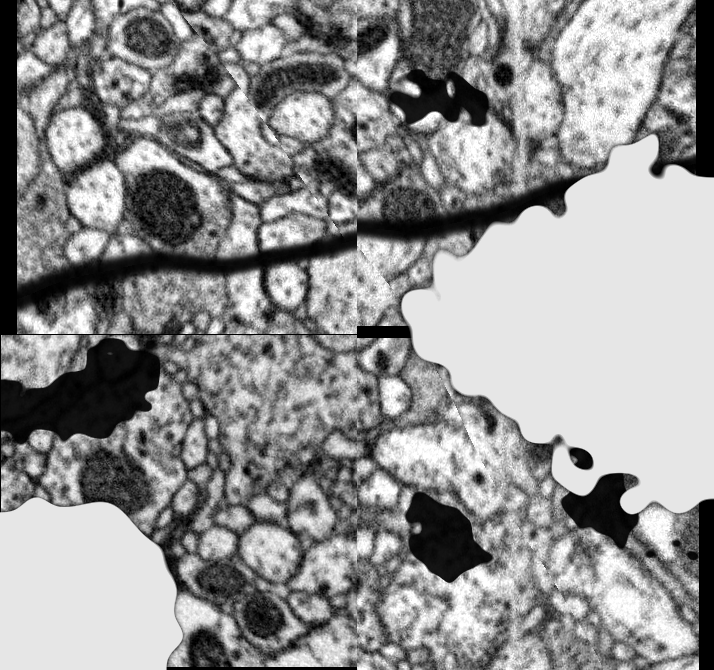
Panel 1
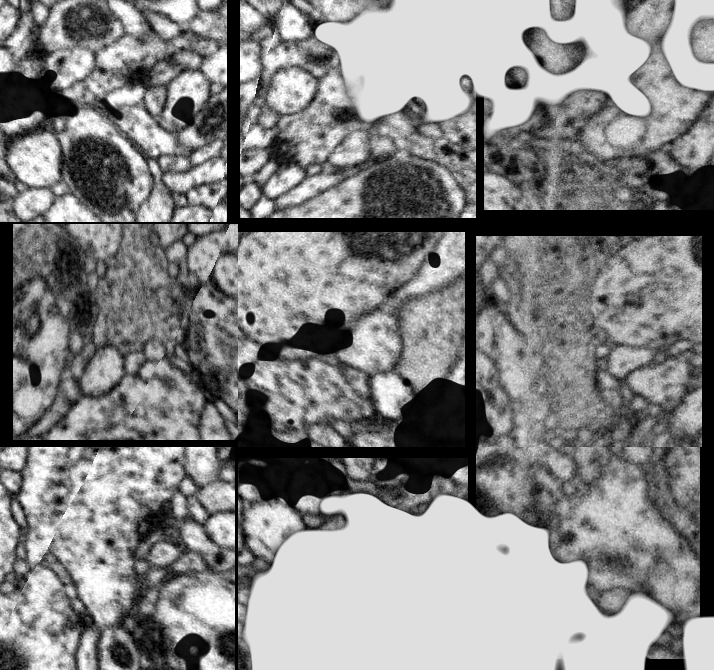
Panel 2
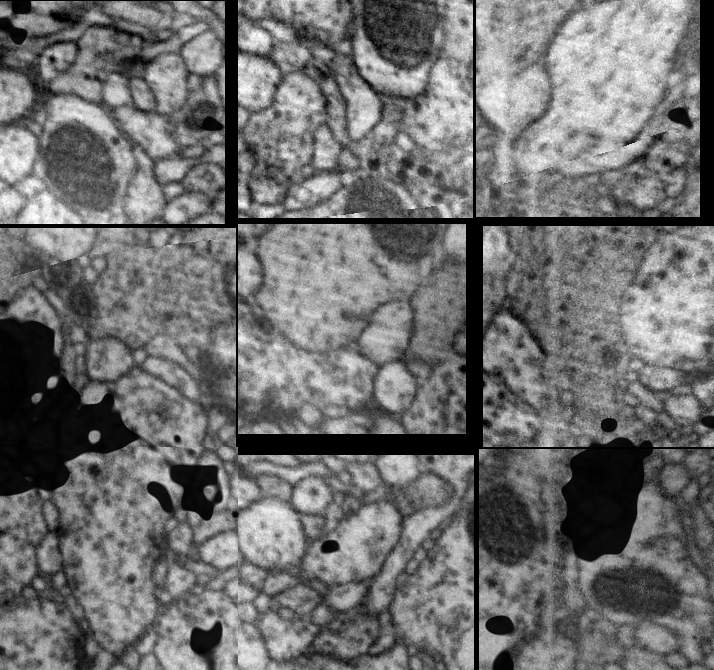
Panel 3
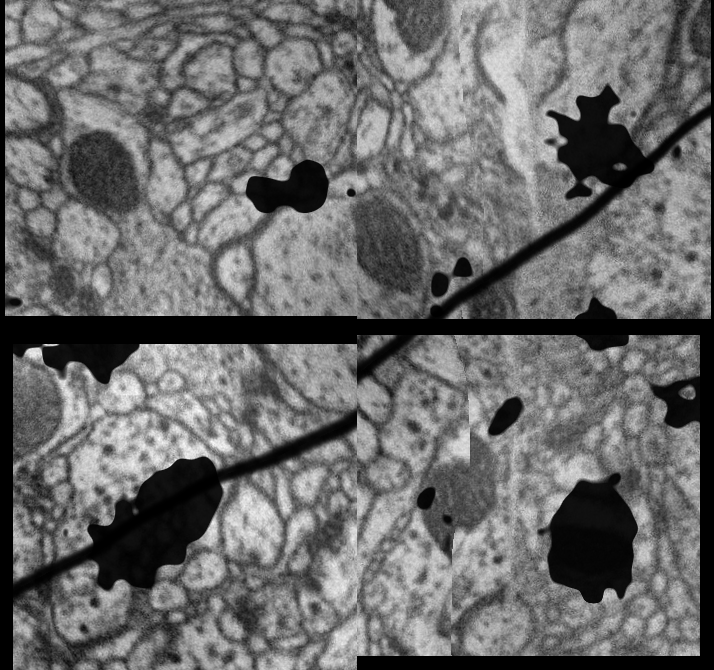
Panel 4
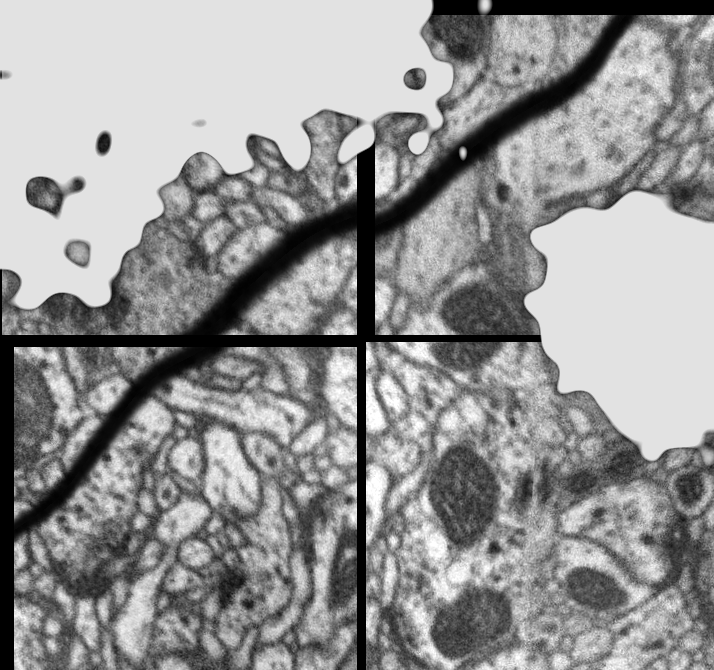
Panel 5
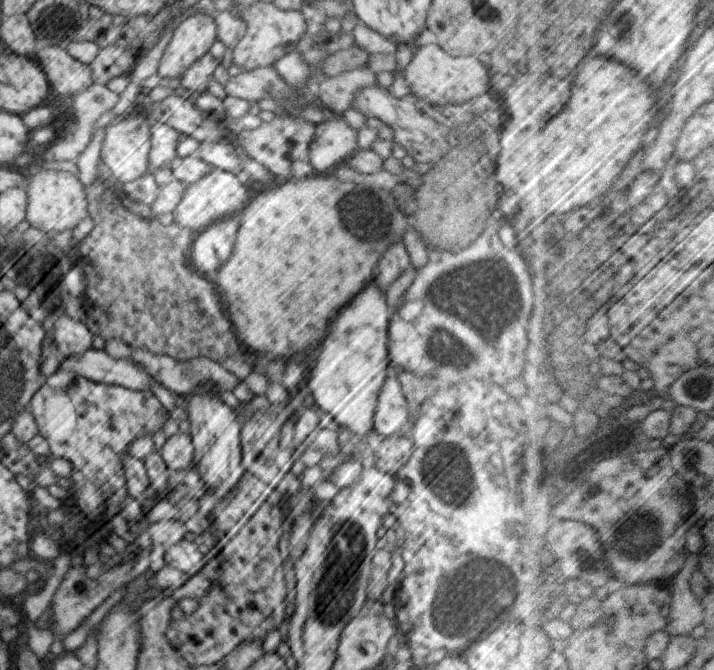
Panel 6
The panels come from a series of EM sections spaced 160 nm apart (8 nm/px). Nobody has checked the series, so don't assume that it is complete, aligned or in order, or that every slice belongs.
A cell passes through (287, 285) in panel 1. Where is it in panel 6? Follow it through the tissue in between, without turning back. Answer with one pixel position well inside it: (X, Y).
(211, 249)

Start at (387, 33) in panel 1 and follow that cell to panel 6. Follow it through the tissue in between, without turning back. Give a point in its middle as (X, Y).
(335, 141)

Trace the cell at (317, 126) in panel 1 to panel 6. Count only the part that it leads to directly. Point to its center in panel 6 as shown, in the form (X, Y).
(271, 34)

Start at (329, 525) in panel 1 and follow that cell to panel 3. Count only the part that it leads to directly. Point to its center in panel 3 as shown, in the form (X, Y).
(310, 497)

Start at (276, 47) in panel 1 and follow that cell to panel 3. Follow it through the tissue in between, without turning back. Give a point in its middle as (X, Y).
(202, 55)

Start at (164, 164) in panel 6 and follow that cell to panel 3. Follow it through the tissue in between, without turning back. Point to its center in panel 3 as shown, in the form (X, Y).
(162, 137)

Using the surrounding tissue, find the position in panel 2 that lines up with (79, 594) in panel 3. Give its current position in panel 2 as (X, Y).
(62, 561)

